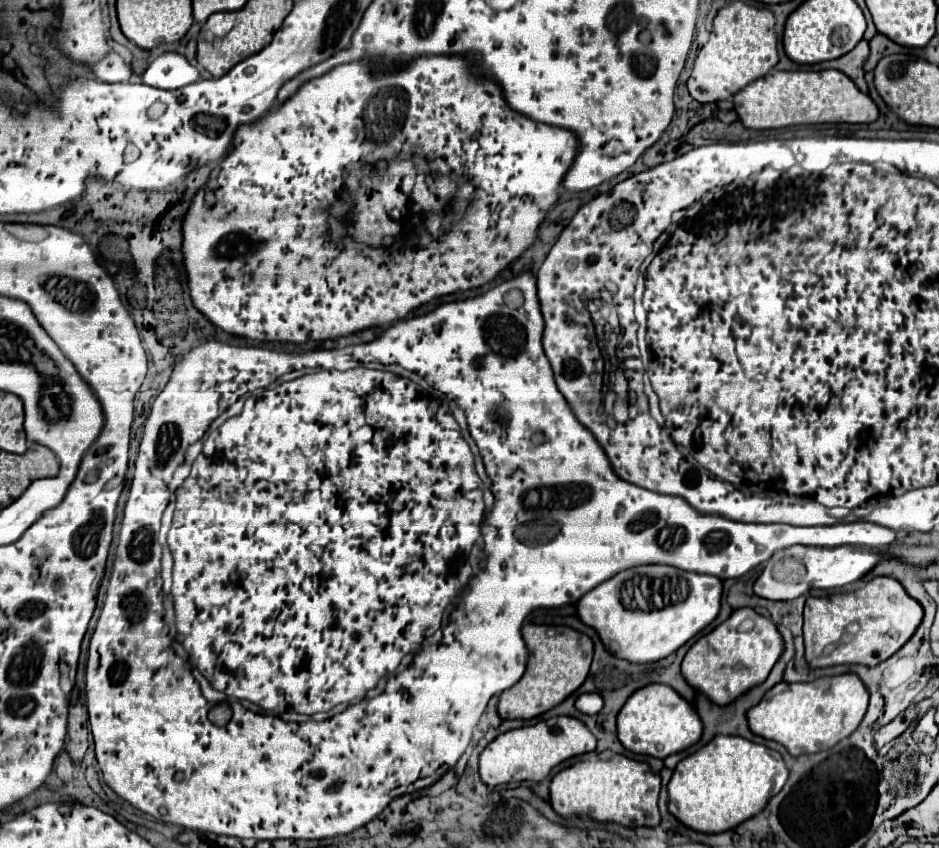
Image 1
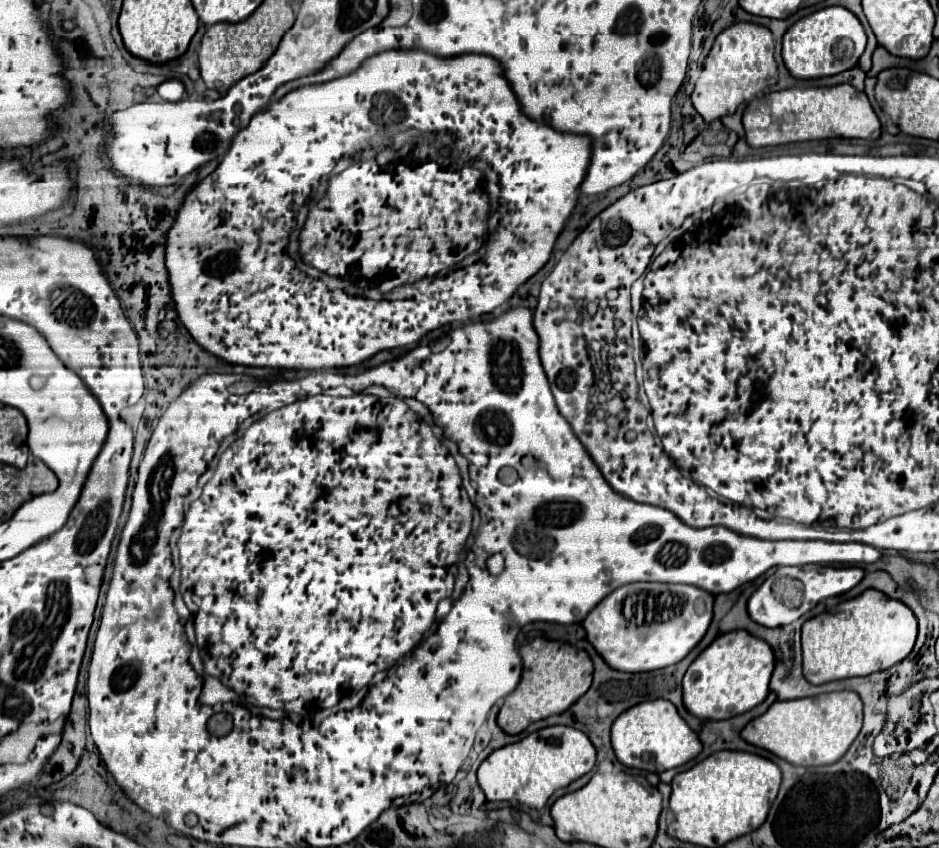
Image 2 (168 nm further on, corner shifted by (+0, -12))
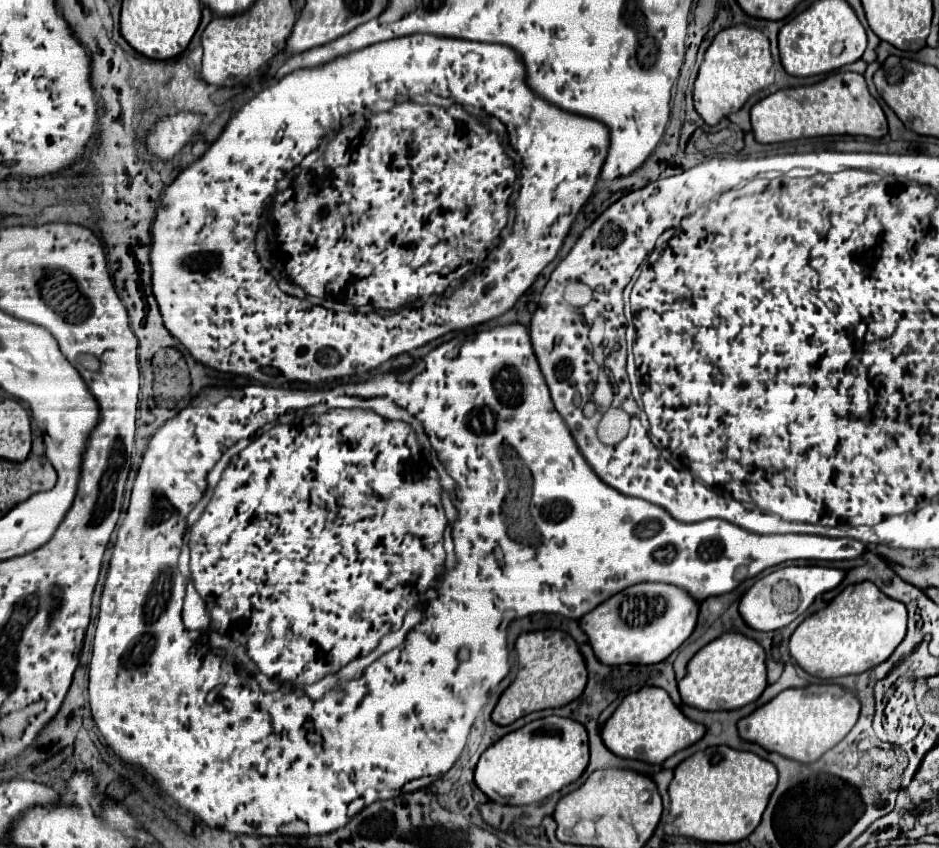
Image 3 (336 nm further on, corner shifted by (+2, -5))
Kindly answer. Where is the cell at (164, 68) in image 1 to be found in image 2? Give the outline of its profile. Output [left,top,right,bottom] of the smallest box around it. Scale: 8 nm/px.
[157,80,185,102]

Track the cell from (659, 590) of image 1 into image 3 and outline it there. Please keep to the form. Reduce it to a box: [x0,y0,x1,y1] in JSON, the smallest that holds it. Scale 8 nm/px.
[579,583,699,665]

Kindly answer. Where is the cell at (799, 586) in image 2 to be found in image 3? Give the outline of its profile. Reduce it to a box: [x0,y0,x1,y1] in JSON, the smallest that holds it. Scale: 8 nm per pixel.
[739,565,845,631]

